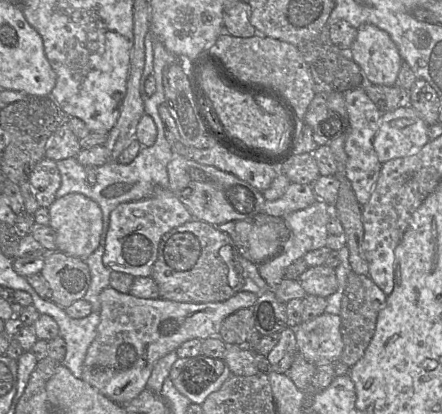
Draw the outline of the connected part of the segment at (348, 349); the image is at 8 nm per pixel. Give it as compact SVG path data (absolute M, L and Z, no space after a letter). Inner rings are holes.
M350 271L341 298L340 312L340 331L344 343L340 361L350 368L364 355L375 332L378 313L384 307L386 299L387 295L368 275Z

